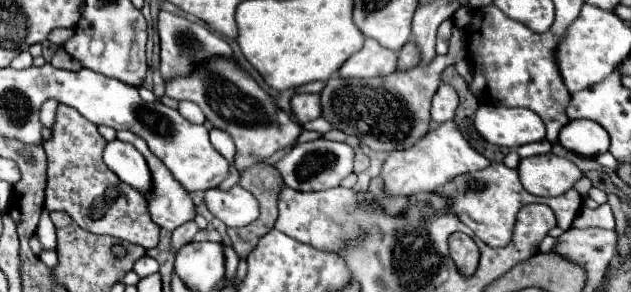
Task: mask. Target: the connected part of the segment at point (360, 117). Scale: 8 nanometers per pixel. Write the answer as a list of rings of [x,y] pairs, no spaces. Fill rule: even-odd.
[[[455,26],[449,54],[435,56],[429,64],[417,64],[417,68],[409,68],[405,72],[397,70],[383,78],[373,76],[365,80],[357,78],[343,80],[341,76],[333,74],[321,92],[323,118],[329,120],[337,130],[357,136],[363,144],[367,144],[375,152],[411,148],[417,140],[421,140],[429,132],[431,98],[441,84],[441,72],[447,66],[465,58],[467,54],[465,46],[467,46],[465,32]]]

